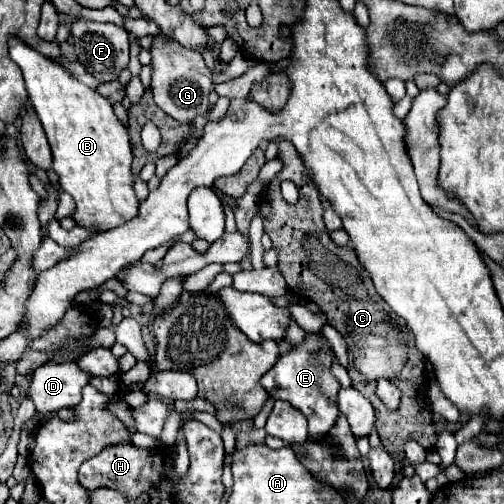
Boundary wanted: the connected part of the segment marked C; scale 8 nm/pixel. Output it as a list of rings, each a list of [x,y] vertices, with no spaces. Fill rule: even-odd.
[[[276,139],[278,141],[278,147],[280,147],[280,153],[278,157],[284,161],[284,167],[282,171],[270,181],[270,187],[268,187],[268,193],[262,201],[262,207],[260,207],[260,215],[264,219],[264,229],[266,233],[270,235],[272,239],[272,247],[278,249],[280,253],[280,259],[278,259],[278,269],[280,273],[284,275],[288,287],[296,293],[300,293],[304,299],[310,299],[314,301],[322,313],[328,315],[328,323],[342,333],[342,337],[346,339],[348,343],[348,359],[350,359],[350,365],[348,365],[348,373],[352,377],[352,387],[358,389],[364,397],[370,399],[370,403],[374,405],[376,409],[376,431],[382,439],[382,445],[388,449],[388,453],[392,455],[392,459],[396,461],[396,479],[400,479],[400,469],[402,469],[402,463],[400,463],[400,455],[404,453],[404,443],[414,439],[418,441],[422,447],[426,449],[434,449],[436,445],[436,439],[438,439],[438,427],[436,427],[436,419],[432,415],[432,409],[428,407],[428,401],[424,399],[426,395],[426,381],[424,381],[424,365],[426,365],[426,359],[422,357],[422,353],[418,353],[416,345],[414,345],[414,335],[412,331],[408,329],[408,325],[392,313],[392,309],[386,305],[386,301],[382,301],[370,281],[370,275],[366,273],[366,269],[362,269],[362,263],[358,261],[358,255],[354,253],[354,247],[352,245],[346,245],[346,247],[338,247],[326,227],[324,227],[324,221],[322,221],[322,201],[320,201],[320,193],[318,193],[318,187],[316,183],[312,181],[312,177],[308,175],[306,167],[304,167],[304,161],[302,157],[298,157],[298,151],[296,147],[288,141],[288,139]],[[284,179],[290,179],[296,183],[298,187],[298,193],[300,193],[300,199],[296,205],[288,205],[280,193],[280,181]],[[384,377],[388,381],[392,381],[394,385],[400,387],[402,391],[402,403],[396,411],[388,411],[380,399],[374,395],[374,389],[376,389],[376,381]]]

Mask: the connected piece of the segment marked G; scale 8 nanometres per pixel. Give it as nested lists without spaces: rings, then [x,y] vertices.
[[[156,35],[150,47],[152,53],[152,95],[154,103],[180,123],[192,123],[194,117],[206,115],[208,95],[214,91],[212,71],[206,67],[202,53],[182,47],[178,41]]]

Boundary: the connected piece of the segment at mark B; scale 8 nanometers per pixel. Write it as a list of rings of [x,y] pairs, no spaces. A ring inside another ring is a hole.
[[[10,39],[10,57],[20,67],[26,89],[28,89],[28,99],[30,99],[40,123],[44,125],[44,131],[46,131],[46,137],[48,137],[48,143],[50,143],[50,149],[54,155],[52,169],[58,175],[60,187],[66,193],[70,193],[76,203],[76,209],[72,213],[72,219],[76,221],[76,225],[92,229],[92,231],[108,231],[108,229],[114,229],[114,227],[134,219],[138,215],[140,201],[134,193],[134,177],[132,177],[132,169],[130,169],[132,149],[130,149],[130,141],[128,141],[128,131],[114,115],[110,101],[106,97],[102,97],[100,93],[92,91],[90,87],[82,85],[80,81],[76,81],[58,63],[50,61],[48,57],[44,57],[42,53],[34,51],[32,47],[24,45],[18,39]]]

